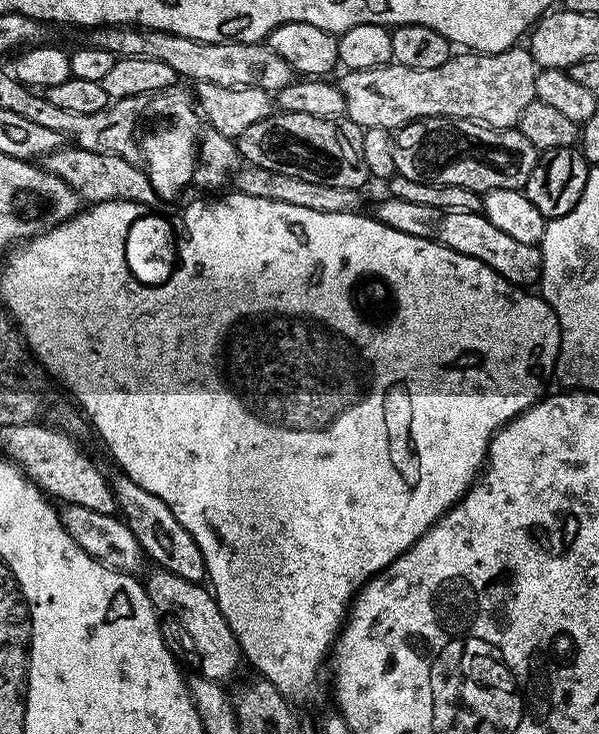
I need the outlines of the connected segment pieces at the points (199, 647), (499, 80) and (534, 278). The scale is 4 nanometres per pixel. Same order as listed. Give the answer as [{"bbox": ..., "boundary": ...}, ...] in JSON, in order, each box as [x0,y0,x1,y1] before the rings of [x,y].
[{"bbox":[143,567,242,682],"boundary":[[[153,567],[151,571],[148,580],[143,581],[146,594],[157,614],[173,616],[192,639],[192,648],[200,655],[199,675],[228,682],[242,665],[242,653],[238,638],[234,638],[234,630],[230,630],[215,595],[203,583],[195,584],[186,578],[178,578],[178,574],[170,574],[165,568]]]},{"bbox":[338,46,538,130],"boundary":[[[517,46],[491,54],[481,54],[471,50],[465,51],[463,54],[454,54],[449,60],[442,62],[442,66],[434,66],[434,70],[410,70],[410,66],[402,66],[393,62],[374,70],[345,71],[343,73],[344,77],[339,77],[338,83],[344,95],[344,111],[347,119],[353,120],[359,128],[387,128],[395,130],[401,128],[403,124],[410,123],[411,120],[421,120],[427,116],[453,116],[456,120],[475,120],[481,124],[487,124],[490,128],[510,128],[519,125],[522,110],[526,110],[526,106],[530,106],[530,102],[536,99],[534,82],[536,81],[537,71],[538,65],[536,59],[532,57],[532,53],[528,51],[527,47]]]},{"bbox":[374,195,542,286],"boundary":[[[389,195],[374,211],[375,219],[394,230],[402,230],[402,234],[414,234],[414,238],[426,238],[430,242],[438,242],[450,250],[458,250],[458,254],[466,254],[470,258],[478,258],[490,270],[494,270],[504,280],[517,286],[536,286],[542,274],[542,254],[537,245],[527,245],[510,238],[505,231],[487,220],[483,211],[479,212],[447,212],[438,210],[438,206],[421,206],[419,202],[406,202],[402,198]]]}]

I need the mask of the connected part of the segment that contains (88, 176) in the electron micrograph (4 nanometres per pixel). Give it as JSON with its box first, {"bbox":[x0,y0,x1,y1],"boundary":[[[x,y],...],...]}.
{"bbox":[42,146,158,206],"boundary":[[[61,146],[49,156],[43,157],[42,167],[50,174],[62,178],[62,182],[66,182],[66,186],[73,188],[80,195],[81,201],[87,202],[89,205],[111,200],[125,200],[151,206],[158,200],[156,191],[152,189],[150,178],[146,178],[144,171],[138,166],[126,162],[120,156],[98,154],[94,150],[75,146]]]}

